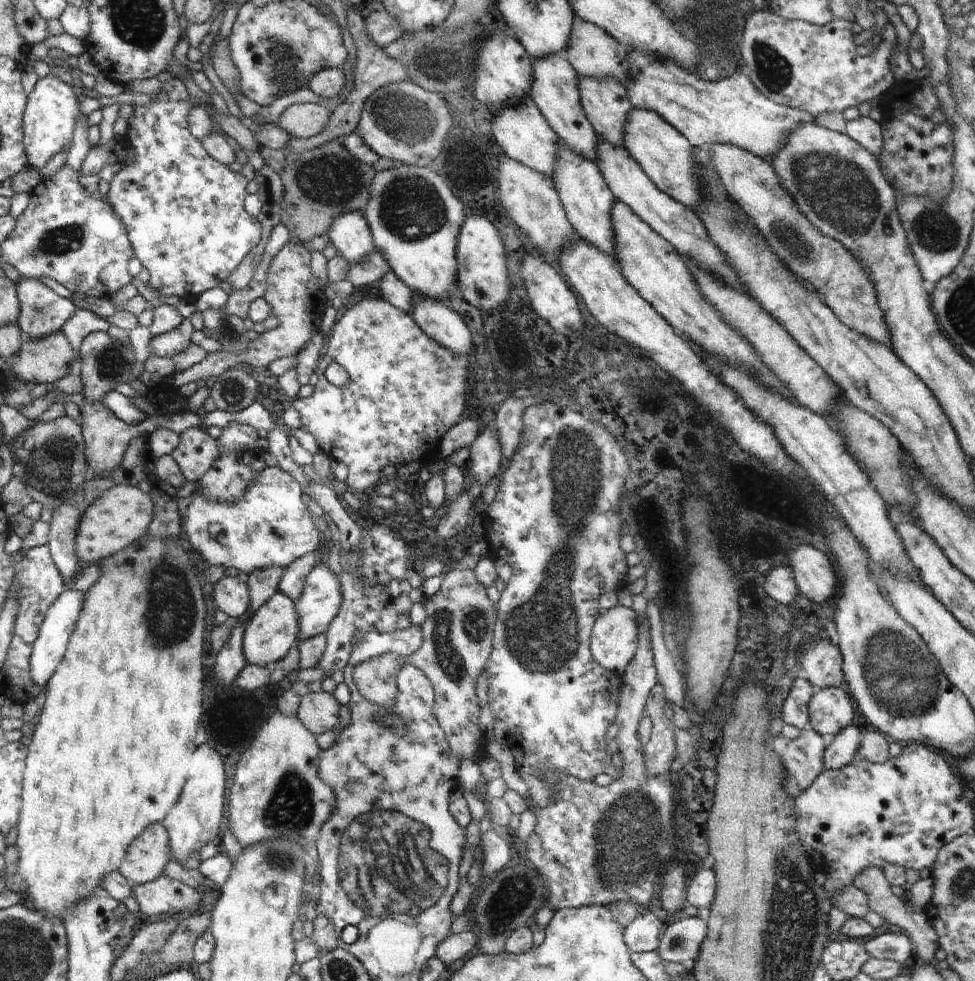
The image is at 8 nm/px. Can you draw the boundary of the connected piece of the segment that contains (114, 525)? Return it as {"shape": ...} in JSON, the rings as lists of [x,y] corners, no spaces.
{"shape":[[[112,486],[102,493],[92,506],[86,508],[86,512],[78,522],[76,556],[80,565],[96,563],[125,550],[126,546],[148,533],[152,518],[154,518],[154,504],[148,494],[134,486]]]}

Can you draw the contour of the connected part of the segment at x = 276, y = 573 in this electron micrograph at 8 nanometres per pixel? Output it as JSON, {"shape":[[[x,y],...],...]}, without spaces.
{"shape":[[[266,568],[266,570],[254,570],[246,577],[250,590],[249,608],[254,613],[258,612],[276,594],[282,572],[283,570],[278,570],[278,568]]]}

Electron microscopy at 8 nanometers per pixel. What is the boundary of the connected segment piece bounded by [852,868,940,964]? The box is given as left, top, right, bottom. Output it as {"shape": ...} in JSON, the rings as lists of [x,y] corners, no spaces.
{"shape":[[[866,868],[866,870],[862,870],[860,874],[854,876],[852,885],[866,894],[870,911],[880,914],[885,922],[897,925],[908,934],[908,938],[910,938],[913,944],[913,956],[916,961],[924,964],[930,964],[930,962],[935,961],[936,950],[940,948],[936,930],[930,926],[929,920],[923,911],[918,911],[910,903],[904,902],[904,900],[901,900],[900,897],[896,897],[891,892],[891,885],[888,883],[888,880],[886,880],[882,869]]]}

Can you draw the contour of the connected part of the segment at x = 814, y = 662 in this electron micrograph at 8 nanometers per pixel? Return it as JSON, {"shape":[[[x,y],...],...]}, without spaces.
{"shape":[[[831,641],[818,642],[804,654],[802,666],[807,682],[816,690],[831,687],[844,688],[842,671],[843,657],[840,650]]]}

